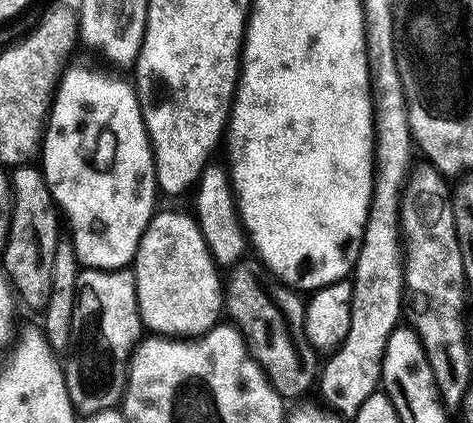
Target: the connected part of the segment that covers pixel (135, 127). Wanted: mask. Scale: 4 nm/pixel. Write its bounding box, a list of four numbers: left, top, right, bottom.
[42,67,158,269]

